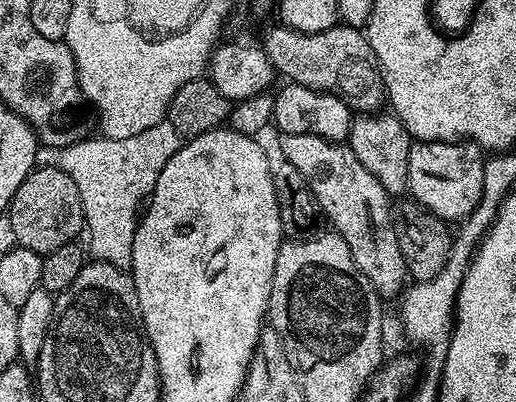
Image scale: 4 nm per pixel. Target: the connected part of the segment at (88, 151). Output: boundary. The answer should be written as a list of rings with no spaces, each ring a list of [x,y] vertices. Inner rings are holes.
[[[167,119],[156,123],[156,127],[148,127],[148,131],[140,131],[140,135],[132,135],[132,139],[90,135],[71,145],[42,145],[39,148],[37,164],[57,165],[72,175],[72,183],[76,183],[76,191],[80,191],[84,229],[87,234],[90,232],[88,253],[93,260],[112,263],[121,269],[129,266],[140,210],[156,187],[164,163],[176,155],[183,143],[184,138]]]

